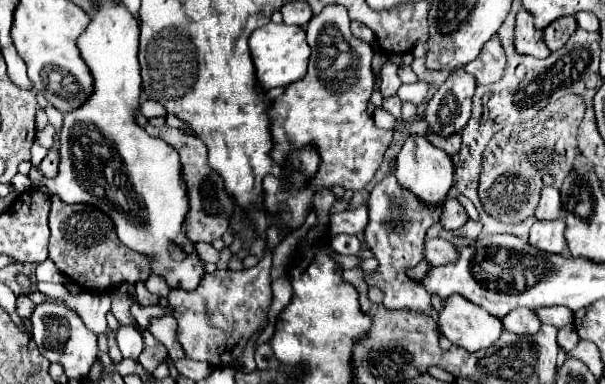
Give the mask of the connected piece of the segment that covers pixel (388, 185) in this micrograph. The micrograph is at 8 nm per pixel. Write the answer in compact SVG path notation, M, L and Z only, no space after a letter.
M394 167L388 169L386 177L374 185L370 191L368 199L368 213L370 221L364 231L366 235L366 247L376 255L380 267L374 275L364 275L370 285L382 285L384 293L384 305L388 309L402 309L410 307L416 311L426 311L430 313L430 293L418 285L416 279L408 277L406 271L418 265L424 259L424 239L426 239L426 229L434 223L436 211L438 209L426 209L410 189L402 189L398 185L398 179L394 177Z

